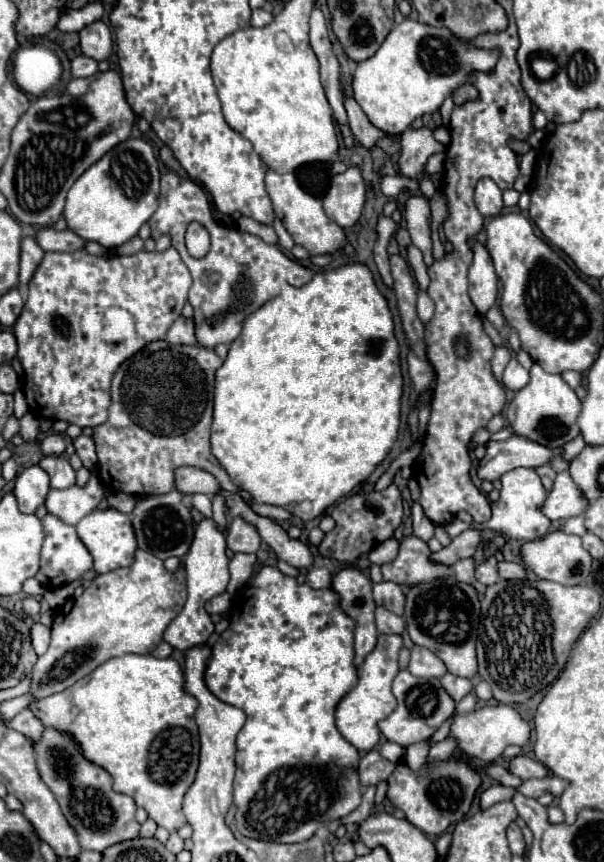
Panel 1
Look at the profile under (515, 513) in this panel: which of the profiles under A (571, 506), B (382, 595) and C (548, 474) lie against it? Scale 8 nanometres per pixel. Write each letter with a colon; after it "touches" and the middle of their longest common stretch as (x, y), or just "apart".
A: touches (542, 511)
B: apart
C: touches (540, 479)

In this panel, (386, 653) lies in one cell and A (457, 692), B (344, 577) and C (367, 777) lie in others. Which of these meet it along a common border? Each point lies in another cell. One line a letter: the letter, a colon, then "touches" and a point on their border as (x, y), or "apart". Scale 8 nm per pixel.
A: apart
B: touches (370, 651)
C: touches (369, 750)

